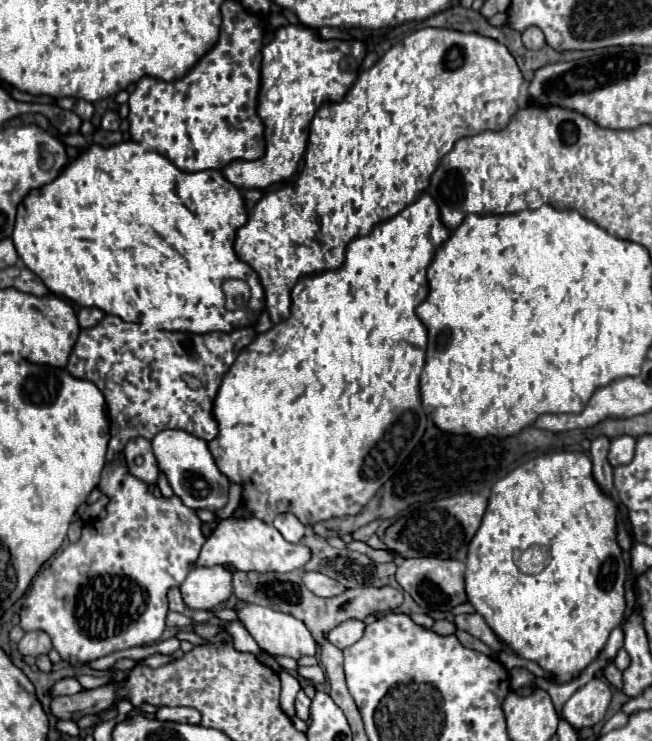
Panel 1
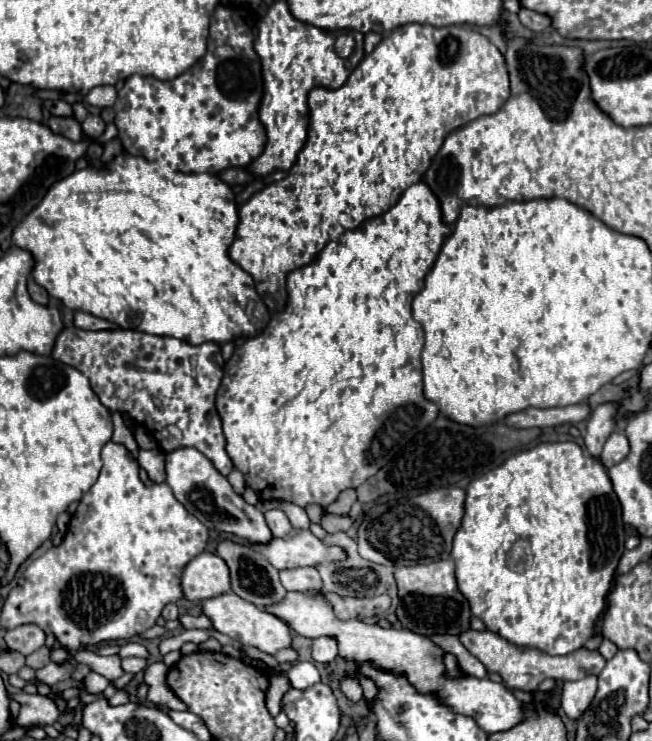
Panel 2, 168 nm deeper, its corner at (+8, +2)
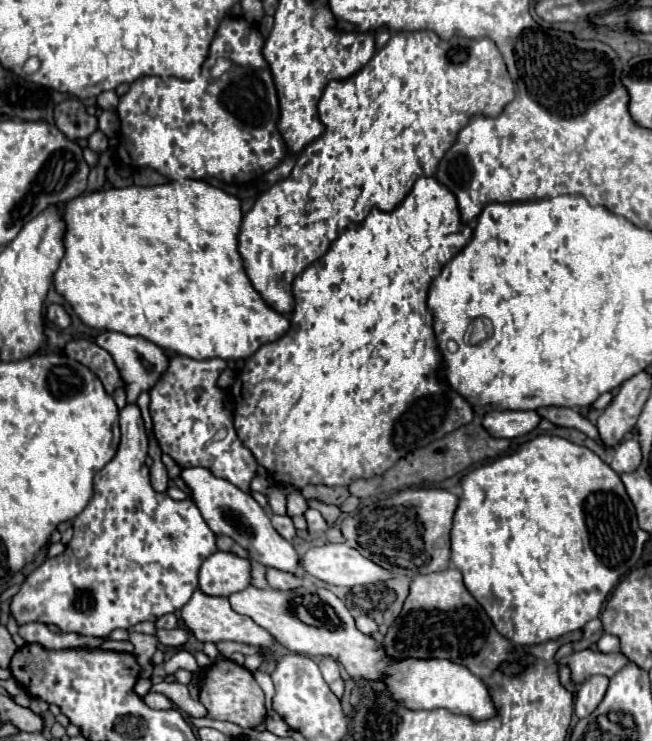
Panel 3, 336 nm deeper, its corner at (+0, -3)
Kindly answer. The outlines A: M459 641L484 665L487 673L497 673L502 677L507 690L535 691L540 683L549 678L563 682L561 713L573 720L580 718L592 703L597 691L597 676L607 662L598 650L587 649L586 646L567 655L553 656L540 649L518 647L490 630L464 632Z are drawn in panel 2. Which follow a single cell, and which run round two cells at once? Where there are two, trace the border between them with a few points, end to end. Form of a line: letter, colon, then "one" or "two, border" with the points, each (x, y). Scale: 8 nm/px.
A: two, border (596, 676), (594, 674), (586, 674), (579, 679), (563, 682)

